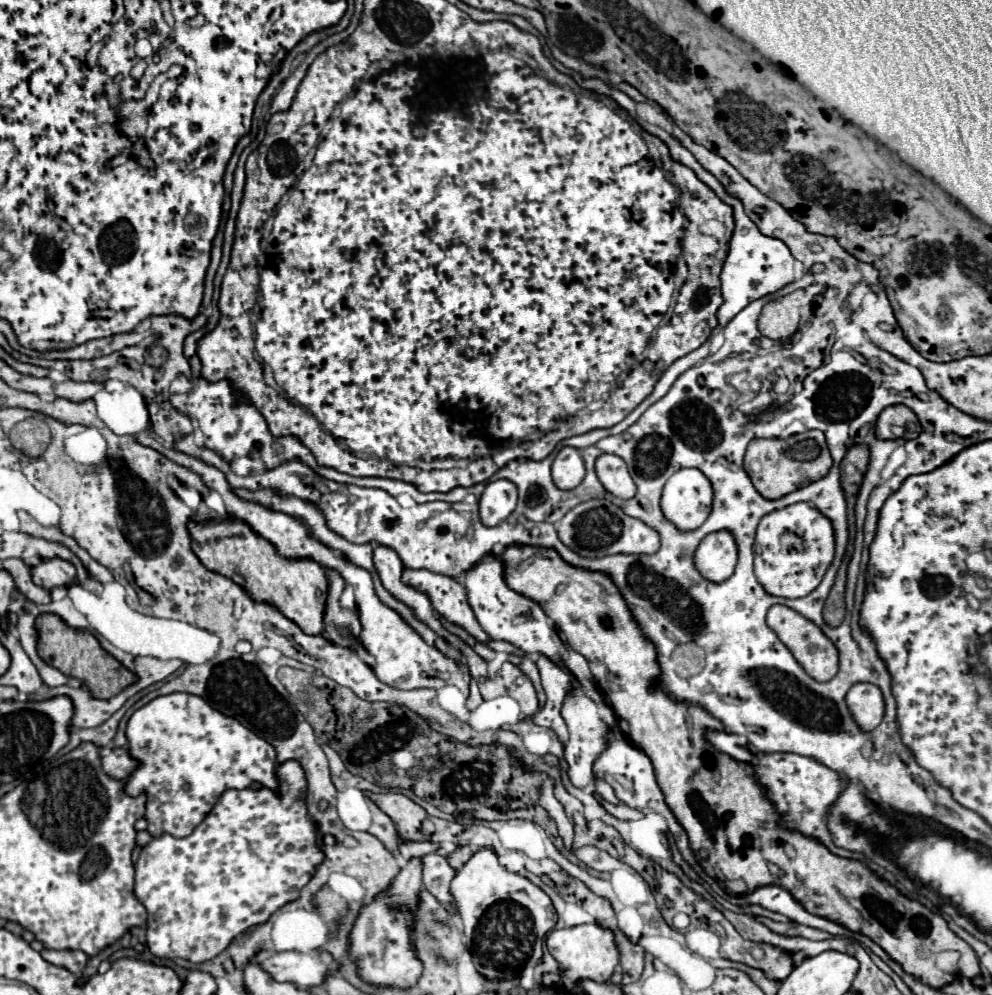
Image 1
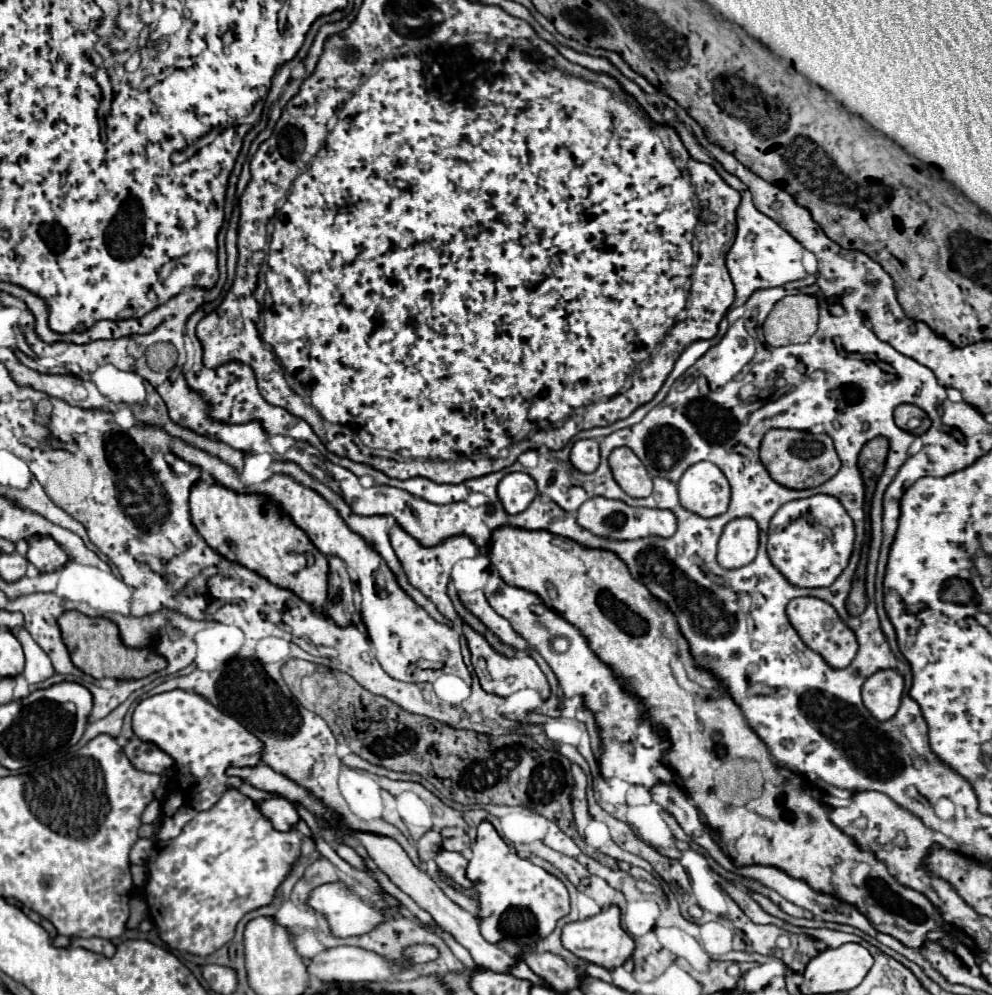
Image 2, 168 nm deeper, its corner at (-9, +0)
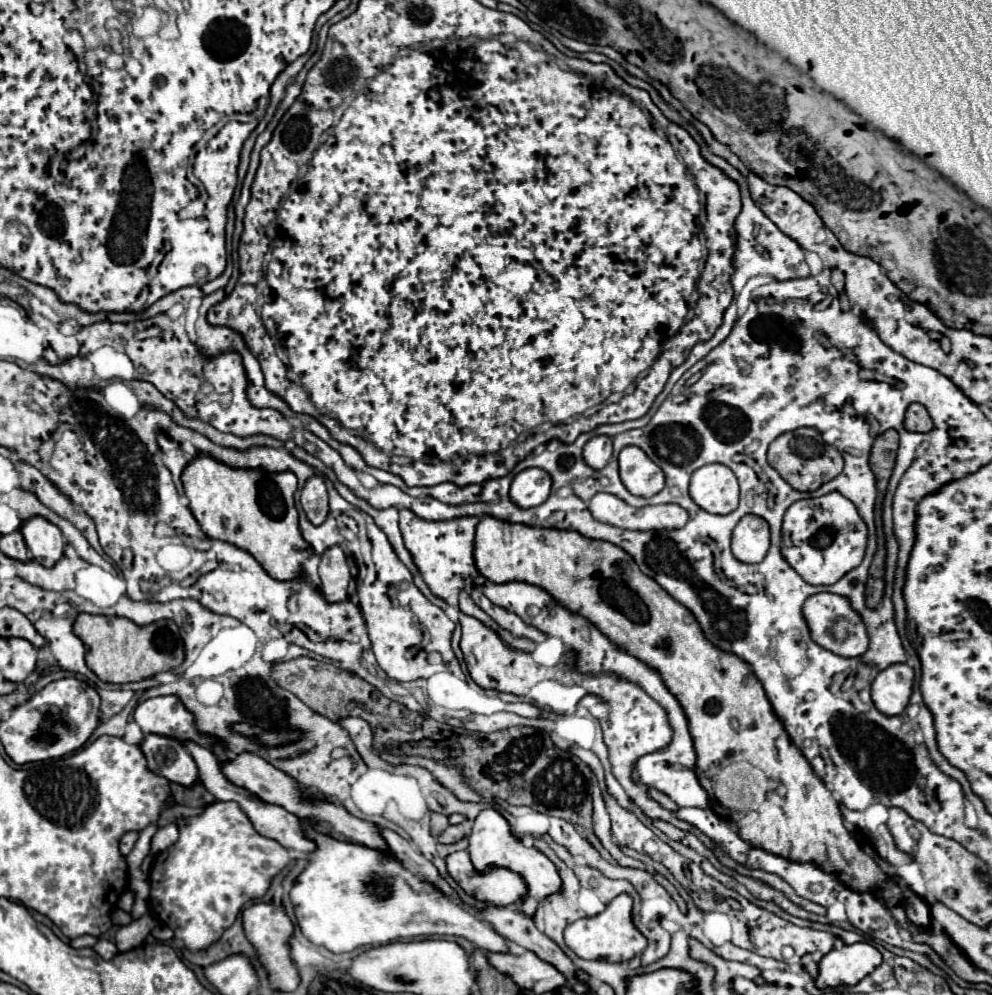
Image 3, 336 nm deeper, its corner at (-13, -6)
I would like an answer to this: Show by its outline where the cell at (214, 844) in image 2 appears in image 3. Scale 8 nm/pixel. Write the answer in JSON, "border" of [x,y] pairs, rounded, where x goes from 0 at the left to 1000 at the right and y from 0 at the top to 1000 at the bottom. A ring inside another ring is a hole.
{"border":[[[219,805],[211,809],[205,819],[180,823],[178,829],[182,835],[180,845],[170,853],[158,857],[154,865],[154,873],[150,877],[150,910],[156,920],[174,934],[176,944],[184,946],[191,956],[207,956],[217,946],[221,946],[223,940],[237,928],[249,906],[261,904],[271,895],[273,885],[287,869],[291,869],[293,861],[285,849],[259,837],[251,821],[237,805]]]}

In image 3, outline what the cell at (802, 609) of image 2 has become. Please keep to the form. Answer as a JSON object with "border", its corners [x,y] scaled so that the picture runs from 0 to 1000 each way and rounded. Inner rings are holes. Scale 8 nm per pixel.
{"border":[[[840,596],[818,598],[809,608],[809,620],[811,620],[811,626],[816,630],[818,642],[826,650],[830,650],[830,652],[834,652],[846,660],[866,660],[874,654],[876,640],[874,640],[872,628],[868,624],[868,620],[858,612],[858,608],[852,600],[846,600]],[[848,620],[850,620],[850,636],[848,636],[848,628],[846,628]]]}

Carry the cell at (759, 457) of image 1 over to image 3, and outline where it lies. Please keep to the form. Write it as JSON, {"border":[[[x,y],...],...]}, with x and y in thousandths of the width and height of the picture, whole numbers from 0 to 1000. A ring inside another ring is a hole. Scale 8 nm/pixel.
{"border":[[[807,429],[795,435],[785,437],[777,447],[773,455],[775,467],[803,493],[822,493],[830,485],[842,481],[850,473],[850,459],[848,455],[834,447],[828,441],[828,435],[818,431],[818,429]]]}

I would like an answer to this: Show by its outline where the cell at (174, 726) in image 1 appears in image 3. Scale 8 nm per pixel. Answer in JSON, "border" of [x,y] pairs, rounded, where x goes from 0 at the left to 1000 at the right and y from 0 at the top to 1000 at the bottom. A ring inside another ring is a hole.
{"border":[[[176,698],[156,701],[156,703],[148,703],[148,705],[140,707],[138,713],[136,713],[136,717],[134,717],[134,723],[136,723],[136,727],[142,731],[142,735],[144,735],[146,739],[156,737],[156,739],[162,739],[162,741],[176,743],[176,745],[180,745],[180,747],[195,745],[195,747],[199,747],[199,749],[203,749],[203,751],[215,755],[223,771],[225,771],[229,765],[233,765],[233,763],[229,761],[229,751],[225,749],[225,745],[223,745],[221,741],[217,741],[217,739],[203,737],[203,735],[199,733],[199,729],[197,729],[197,719],[195,719],[195,717],[182,707],[182,703],[176,701]]]}

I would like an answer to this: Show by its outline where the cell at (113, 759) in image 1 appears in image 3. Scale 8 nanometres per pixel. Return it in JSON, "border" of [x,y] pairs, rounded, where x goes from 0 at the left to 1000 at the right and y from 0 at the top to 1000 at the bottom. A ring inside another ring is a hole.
{"border":[[[148,739],[142,747],[142,755],[156,779],[180,789],[193,789],[199,785],[199,769],[182,747],[168,741]]]}

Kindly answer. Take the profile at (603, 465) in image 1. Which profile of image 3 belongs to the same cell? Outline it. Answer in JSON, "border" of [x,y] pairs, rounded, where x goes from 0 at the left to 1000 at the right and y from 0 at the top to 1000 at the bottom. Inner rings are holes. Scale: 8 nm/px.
{"border":[[[630,449],[624,455],[624,477],[632,493],[642,499],[658,499],[670,489],[666,471],[642,449]]]}

